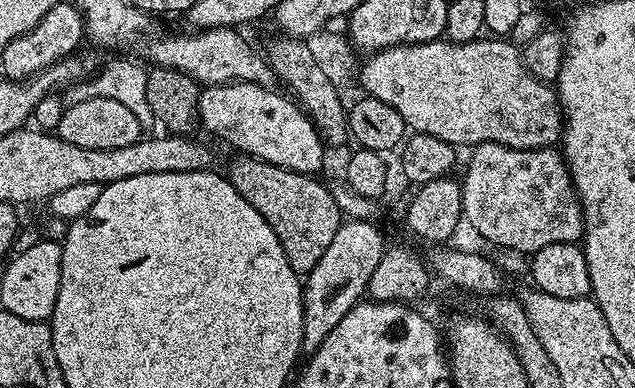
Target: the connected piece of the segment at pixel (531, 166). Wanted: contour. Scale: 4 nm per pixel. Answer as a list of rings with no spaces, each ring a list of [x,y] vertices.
[[[485,142],[474,145],[470,152],[467,173],[461,176],[463,220],[471,223],[477,235],[484,236],[489,243],[499,248],[526,254],[541,250],[541,246],[553,246],[553,242],[579,244],[582,241],[583,211],[579,205],[579,195],[575,193],[566,160],[554,147],[517,150],[497,142]]]

